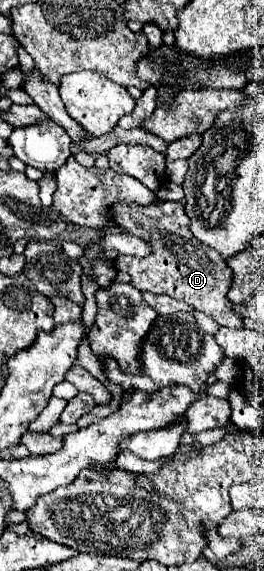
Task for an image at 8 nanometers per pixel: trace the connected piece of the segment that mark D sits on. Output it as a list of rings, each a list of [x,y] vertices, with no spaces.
[[[154,201],[146,207],[118,203],[114,207],[114,223],[124,227],[128,233],[138,235],[152,243],[154,253],[148,257],[118,257],[116,267],[132,277],[132,285],[140,291],[150,291],[156,295],[176,297],[198,311],[210,315],[218,325],[228,329],[242,329],[242,315],[234,311],[234,303],[228,299],[228,289],[232,285],[232,269],[226,261],[220,261],[220,253],[212,251],[208,245],[200,243],[190,231],[190,219],[184,213],[182,203]]]

